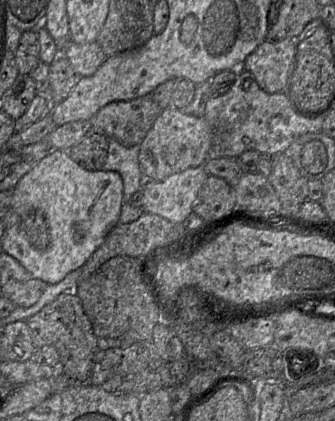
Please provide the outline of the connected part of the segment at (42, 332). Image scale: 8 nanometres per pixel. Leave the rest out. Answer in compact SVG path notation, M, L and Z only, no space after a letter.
M75 292L62 293L54 301L43 307L26 321L36 348L53 346L59 354L59 372L69 376L74 382L89 381L98 342L92 324L86 316L81 300Z

